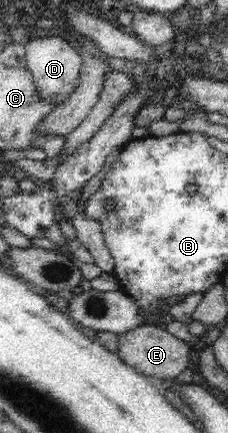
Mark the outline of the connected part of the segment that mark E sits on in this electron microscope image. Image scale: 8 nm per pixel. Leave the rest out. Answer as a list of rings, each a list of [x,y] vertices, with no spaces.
[[[140,324],[133,330],[121,333],[118,340],[118,358],[137,373],[157,380],[173,381],[179,374],[192,367],[194,357],[187,343],[177,340],[162,326]]]

